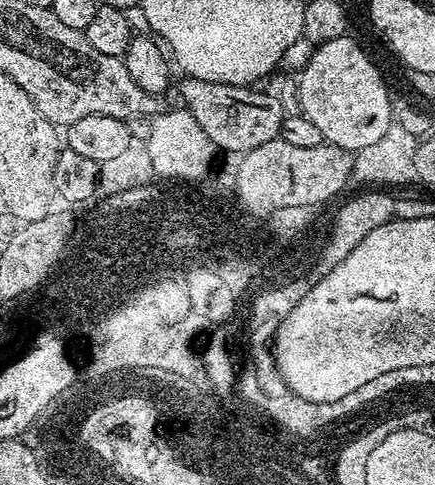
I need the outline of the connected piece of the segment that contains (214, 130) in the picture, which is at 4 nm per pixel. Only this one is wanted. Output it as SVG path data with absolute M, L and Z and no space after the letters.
M183 76L178 85L181 104L203 128L218 151L241 155L260 147L262 141L273 141L282 132L284 110L274 97L257 93L257 88L228 83L212 83L204 79Z

